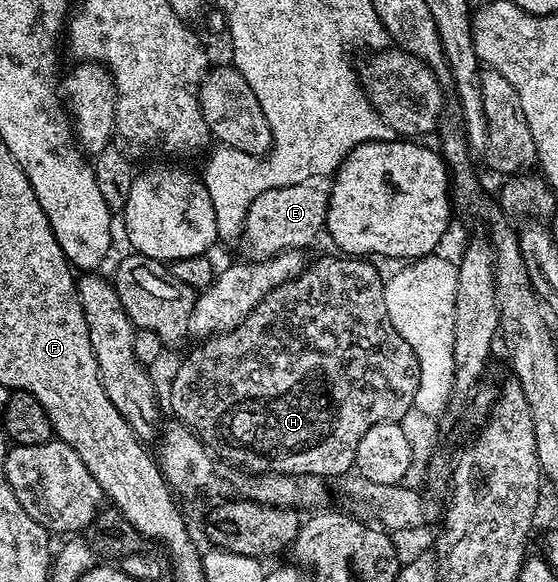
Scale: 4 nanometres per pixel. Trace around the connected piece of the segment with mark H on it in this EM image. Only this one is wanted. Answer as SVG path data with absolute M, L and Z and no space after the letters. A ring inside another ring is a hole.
M337 256L338 258L318 258L309 263L306 269L300 272L300 276L296 276L292 280L288 280L284 284L280 284L280 288L276 288L272 292L268 292L268 296L264 296L264 300L260 300L260 304L256 304L256 308L252 308L252 312L242 321L235 330L228 330L225 334L210 336L205 339L206 342L199 350L194 350L182 363L178 366L178 371L174 374L174 379L170 382L170 410L175 414L177 421L181 425L189 426L190 430L198 438L202 439L205 446L209 446L211 454L215 459L221 460L235 468L241 468L243 471L252 474L293 474L295 476L313 476L315 479L323 480L322 478L341 479L343 476L349 475L354 470L354 461L356 460L356 448L360 444L360 439L364 437L364 432L368 432L368 428L372 428L381 422L402 422L405 419L406 413L411 413L414 410L414 397L416 396L416 388L420 384L420 364L416 360L416 352L412 352L412 348L404 340L404 336L400 336L400 332L392 332L392 320L386 318L386 305L384 304L384 274L381 274L376 267L373 266L373 261L367 260L362 256ZM376 330L386 334L386 338L382 338L380 348L376 348L374 344L378 342L374 338L372 342L372 332L376 336Z

